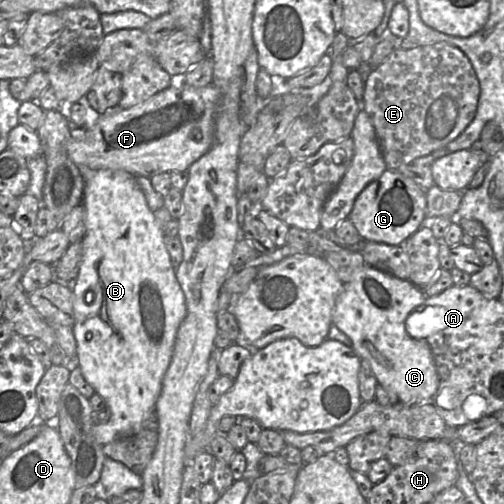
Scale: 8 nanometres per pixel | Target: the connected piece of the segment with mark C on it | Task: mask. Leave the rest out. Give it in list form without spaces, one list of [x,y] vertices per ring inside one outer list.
[[[364,266],[350,282],[344,284],[332,314],[332,323],[351,339],[352,348],[360,358],[370,363],[378,384],[387,391],[393,391],[402,403],[431,400],[439,387],[435,359],[428,341],[411,337],[405,326],[408,316],[426,299],[424,291],[409,280],[399,279],[371,266]]]

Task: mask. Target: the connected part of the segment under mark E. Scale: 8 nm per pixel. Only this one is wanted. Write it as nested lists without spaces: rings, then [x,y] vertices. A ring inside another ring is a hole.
[[[440,42],[405,50],[396,48],[368,75],[362,109],[368,114],[387,169],[397,170],[419,157],[446,147],[472,122],[478,108],[480,83],[475,70],[459,48]]]

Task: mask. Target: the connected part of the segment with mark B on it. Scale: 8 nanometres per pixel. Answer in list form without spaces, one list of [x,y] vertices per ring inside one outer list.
[[[80,168],[84,178],[82,205],[85,208],[85,233],[82,237],[82,260],[78,275],[72,284],[74,325],[73,334],[76,340],[76,357],[85,380],[93,387],[107,403],[111,417],[107,423],[94,423],[93,433],[98,443],[108,444],[122,436],[131,436],[144,428],[144,422],[155,410],[165,372],[173,354],[176,334],[181,322],[187,314],[187,307],[183,290],[176,278],[170,255],[164,242],[164,232],[146,201],[144,193],[136,182],[136,176],[117,169]]]

